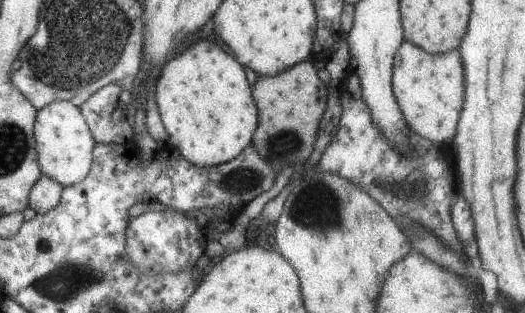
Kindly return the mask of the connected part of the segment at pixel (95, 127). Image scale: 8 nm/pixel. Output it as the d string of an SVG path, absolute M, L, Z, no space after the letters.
M108 83L92 93L78 108L89 126L92 138L97 144L131 144L133 130L129 117L111 123L111 112L121 106L117 97L122 87Z

